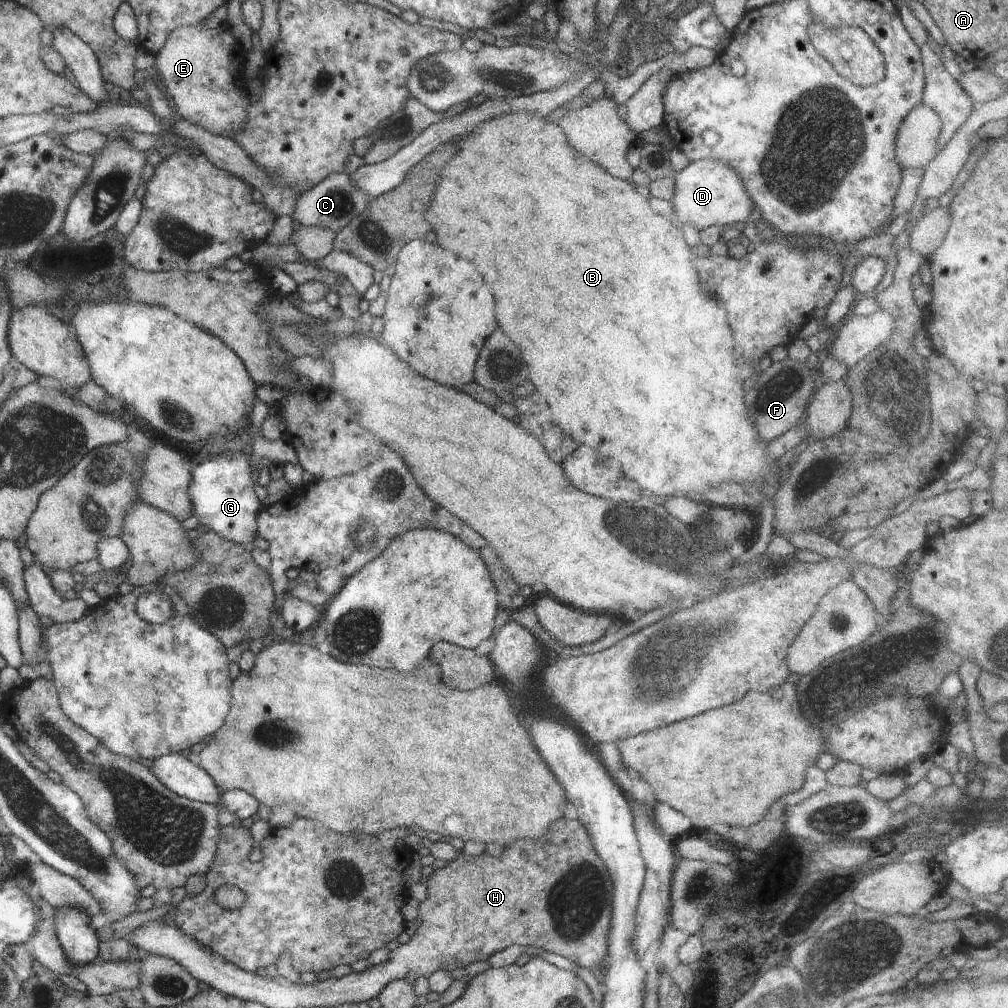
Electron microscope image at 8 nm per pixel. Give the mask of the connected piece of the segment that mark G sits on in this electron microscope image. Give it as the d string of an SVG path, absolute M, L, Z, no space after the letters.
M235 452L230 457L222 454L221 457L214 457L208 454L210 458L202 464L198 464L191 472L192 478L189 486L189 497L191 500L193 514L198 518L199 524L206 526L209 531L216 531L218 536L231 543L240 545L247 551L252 551L254 538L257 534L257 516L262 507L262 502L256 497L253 486L255 481L251 476L251 457L244 452Z

